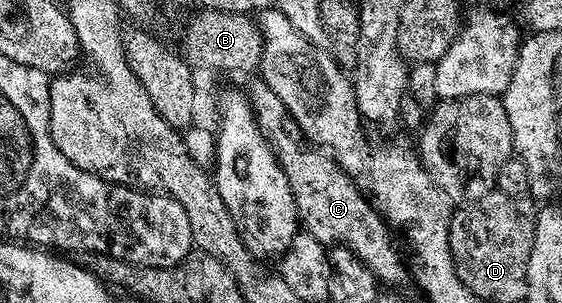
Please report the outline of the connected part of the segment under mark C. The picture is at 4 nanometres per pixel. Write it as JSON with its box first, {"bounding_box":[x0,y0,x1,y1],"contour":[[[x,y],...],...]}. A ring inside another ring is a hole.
{"bounding_box":[249,81,401,285],"contour":[[[262,81],[256,82],[257,85],[252,91],[249,91],[251,108],[255,110],[255,119],[259,127],[263,130],[263,135],[267,138],[267,144],[273,149],[281,169],[285,169],[285,177],[289,177],[289,189],[293,189],[293,197],[297,205],[297,213],[302,230],[308,231],[317,241],[325,245],[334,245],[337,247],[348,247],[371,272],[374,273],[380,284],[391,285],[401,273],[401,263],[396,249],[391,241],[388,224],[382,215],[375,209],[375,204],[360,191],[359,186],[351,180],[348,175],[340,169],[338,163],[331,158],[328,152],[318,148],[293,121],[289,109],[281,105],[281,97],[269,89],[269,85]]]}

